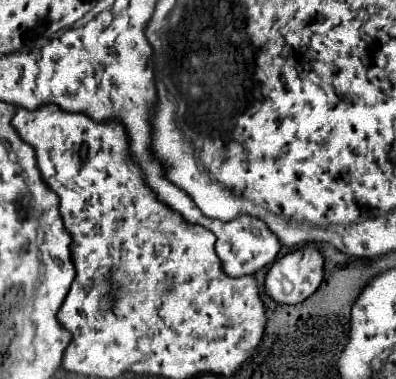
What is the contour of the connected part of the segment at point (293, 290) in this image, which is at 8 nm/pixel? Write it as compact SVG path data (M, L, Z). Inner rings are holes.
M304 245L276 261L266 275L266 293L278 301L296 305L310 297L324 281L324 255L314 245Z

